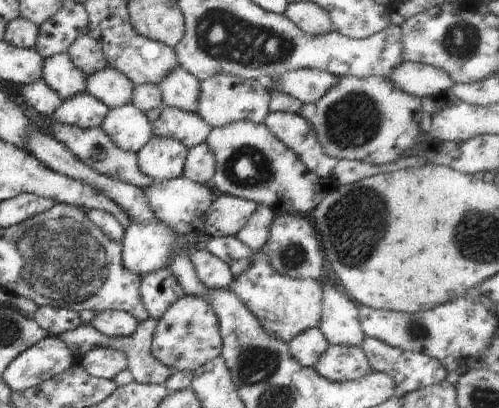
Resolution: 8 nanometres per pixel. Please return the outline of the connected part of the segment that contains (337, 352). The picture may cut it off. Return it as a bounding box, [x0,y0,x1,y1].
[312,344,373,383]

